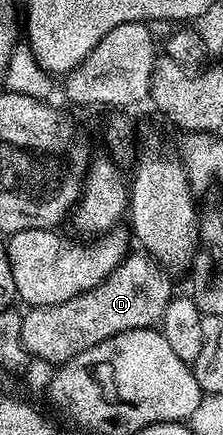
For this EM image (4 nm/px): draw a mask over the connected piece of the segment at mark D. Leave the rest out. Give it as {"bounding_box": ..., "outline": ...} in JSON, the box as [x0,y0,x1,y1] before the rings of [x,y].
{"bounding_box":[21,252,175,367],"outline":[[[130,252],[95,287],[75,295],[58,305],[38,305],[28,310],[23,317],[21,338],[30,358],[50,361],[56,367],[70,361],[75,355],[132,329],[147,329],[156,326],[164,315],[175,290],[169,282],[170,274],[162,269],[148,253]]]}

